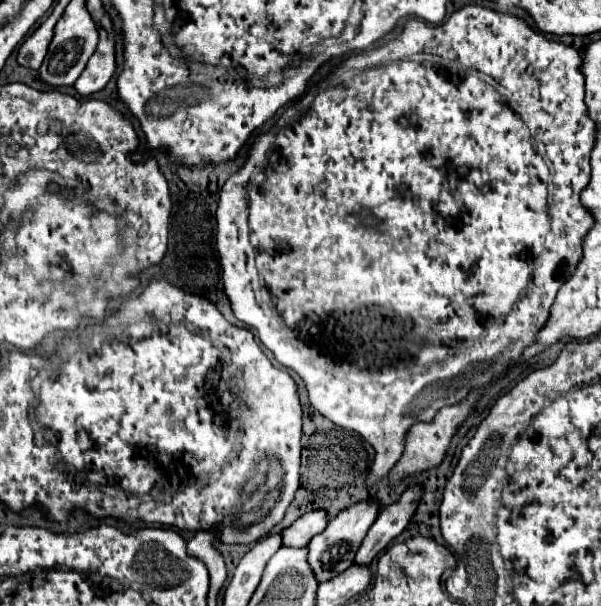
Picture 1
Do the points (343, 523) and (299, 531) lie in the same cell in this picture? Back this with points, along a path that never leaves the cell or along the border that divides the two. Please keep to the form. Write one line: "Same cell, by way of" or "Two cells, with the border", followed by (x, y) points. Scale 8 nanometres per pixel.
Two cells, with the border (308, 545), (309, 541), (315, 535), (322, 533), (327, 528), (327, 525), (329, 524), (329, 519)

